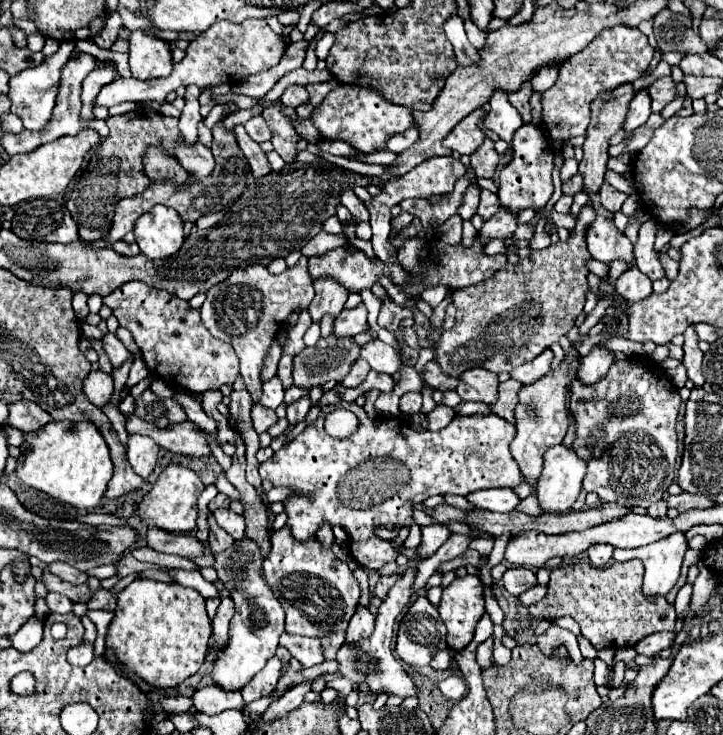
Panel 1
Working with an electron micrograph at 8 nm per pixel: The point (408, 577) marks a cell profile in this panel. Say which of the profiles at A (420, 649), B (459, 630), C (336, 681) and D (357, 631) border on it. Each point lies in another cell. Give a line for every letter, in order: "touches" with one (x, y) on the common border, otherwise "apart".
A: touches (397, 658)
B: apart
C: touches (347, 678)
D: touches (367, 636)

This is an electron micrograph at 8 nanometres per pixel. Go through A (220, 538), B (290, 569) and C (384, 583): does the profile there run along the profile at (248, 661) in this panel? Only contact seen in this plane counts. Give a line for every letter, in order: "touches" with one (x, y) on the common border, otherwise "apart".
A: touches (225, 548)
B: touches (273, 593)
C: apart

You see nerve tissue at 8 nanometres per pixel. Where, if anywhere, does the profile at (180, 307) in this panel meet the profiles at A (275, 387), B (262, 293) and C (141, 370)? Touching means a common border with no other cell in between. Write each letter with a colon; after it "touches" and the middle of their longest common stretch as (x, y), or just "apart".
A: apart
B: touches (220, 340)
C: touches (146, 365)

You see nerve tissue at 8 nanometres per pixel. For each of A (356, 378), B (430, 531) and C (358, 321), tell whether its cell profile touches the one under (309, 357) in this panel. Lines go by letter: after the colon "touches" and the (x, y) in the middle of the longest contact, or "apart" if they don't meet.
A: touches (349, 370)
B: apart
C: touches (341, 337)

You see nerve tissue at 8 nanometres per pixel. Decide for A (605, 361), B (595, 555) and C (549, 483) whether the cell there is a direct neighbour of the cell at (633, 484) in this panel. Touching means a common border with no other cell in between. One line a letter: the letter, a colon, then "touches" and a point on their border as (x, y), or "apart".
A: touches (597, 380)
B: apart
C: touches (585, 465)

